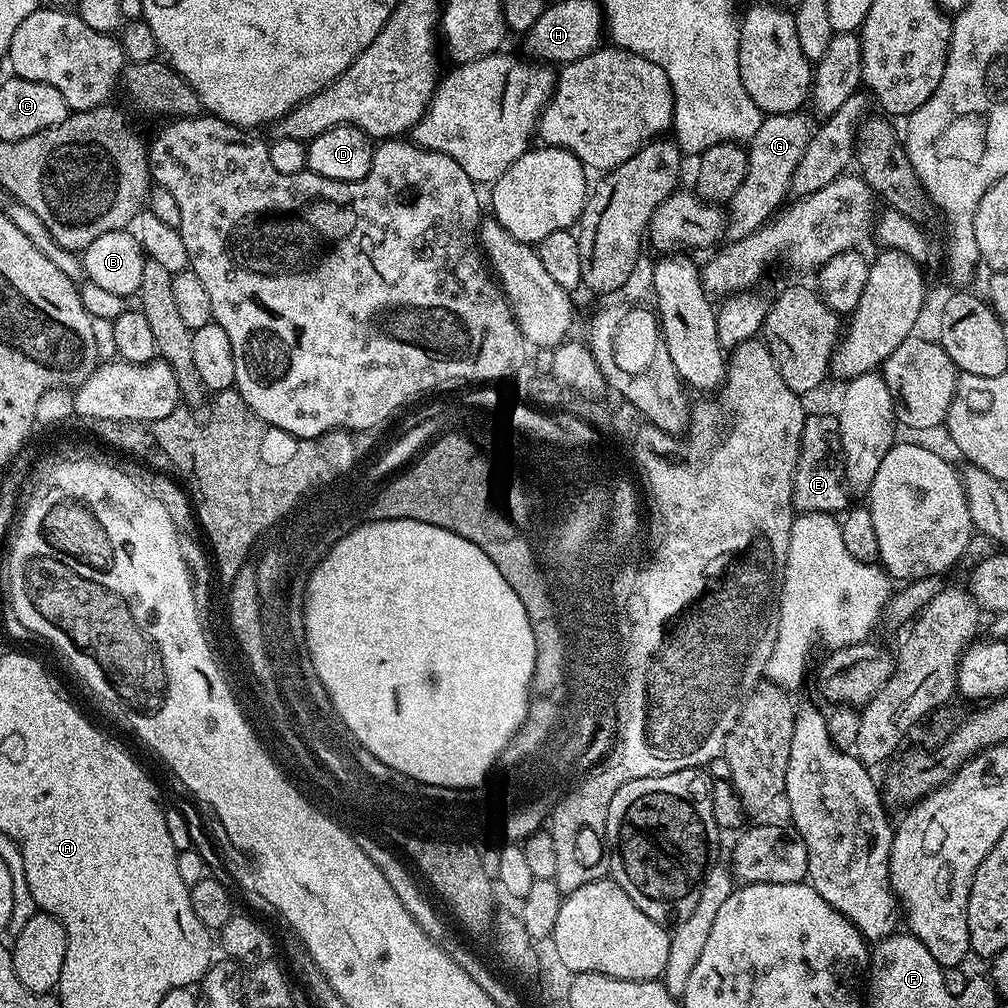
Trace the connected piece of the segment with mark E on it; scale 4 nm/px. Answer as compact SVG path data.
M809 411L804 417L802 442L792 479L792 507L797 513L840 514L849 507L850 489L844 479L844 458L840 447L840 417L828 412Z

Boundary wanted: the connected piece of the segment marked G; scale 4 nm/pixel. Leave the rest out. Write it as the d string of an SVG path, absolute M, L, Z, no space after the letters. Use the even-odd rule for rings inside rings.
M803 111L765 115L758 126L758 134L747 141L748 165L742 186L726 204L726 236L729 241L746 238L768 223L776 215L782 201L789 193L794 170L802 162L802 154L810 142L814 124L804 117Z

